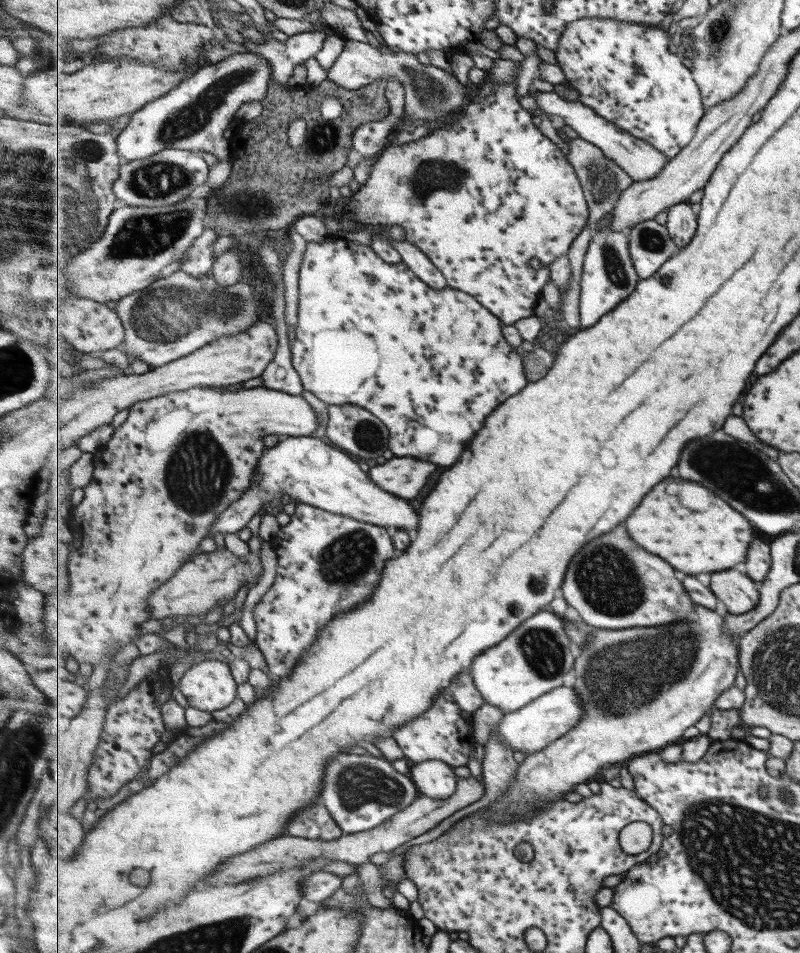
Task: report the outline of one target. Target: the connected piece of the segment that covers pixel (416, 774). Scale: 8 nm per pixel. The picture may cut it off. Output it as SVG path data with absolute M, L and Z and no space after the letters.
M439 759L423 761L416 764L410 764L409 775L415 781L417 789L421 796L429 796L432 800L446 800L450 798L458 789L459 781L453 767Z

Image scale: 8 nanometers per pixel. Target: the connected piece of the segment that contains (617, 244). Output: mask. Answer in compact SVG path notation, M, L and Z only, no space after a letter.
M607 227L593 233L584 257L580 280L579 328L594 328L598 325L605 314L613 312L634 293L641 280L629 252L629 230L613 232Z

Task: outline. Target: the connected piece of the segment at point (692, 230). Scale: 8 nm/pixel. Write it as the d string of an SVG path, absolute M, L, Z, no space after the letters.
M683 202L668 209L667 228L671 238L679 249L686 246L693 240L698 229L698 215L695 216L689 202Z

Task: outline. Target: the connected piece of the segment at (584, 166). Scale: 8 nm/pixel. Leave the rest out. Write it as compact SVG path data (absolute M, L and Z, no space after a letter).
M579 136L567 142L569 162L575 167L575 171L579 176L583 189L586 193L587 202L591 206L591 220L601 220L605 214L613 212L617 207L617 201L621 197L623 191L628 190L634 181L629 177L629 174L613 158L607 158L605 152L595 146L592 142L585 140Z

